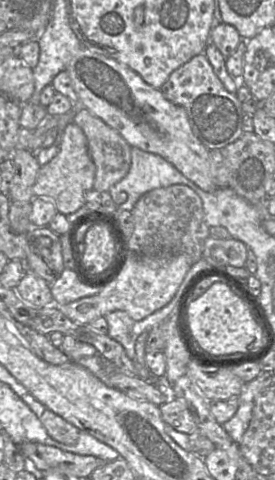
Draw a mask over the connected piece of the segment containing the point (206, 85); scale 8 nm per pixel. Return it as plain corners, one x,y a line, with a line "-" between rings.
203,53
173,71
160,91
170,102
185,109
193,133
209,150
223,149
244,133
240,101
226,90

